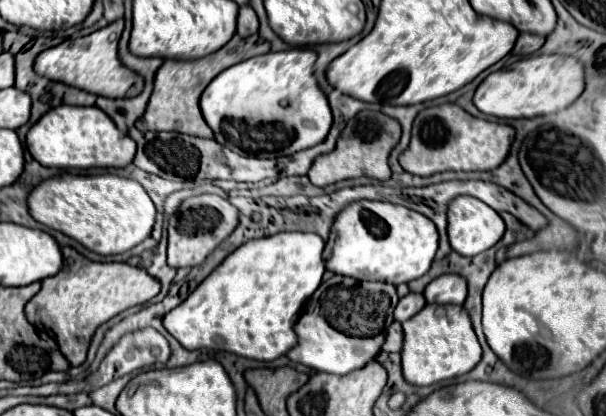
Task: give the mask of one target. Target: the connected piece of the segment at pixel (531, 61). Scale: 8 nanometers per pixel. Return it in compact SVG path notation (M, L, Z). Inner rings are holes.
M538 55L522 59L512 69L502 69L484 79L476 89L474 105L494 117L534 117L550 115L570 107L584 91L584 67L566 55Z

